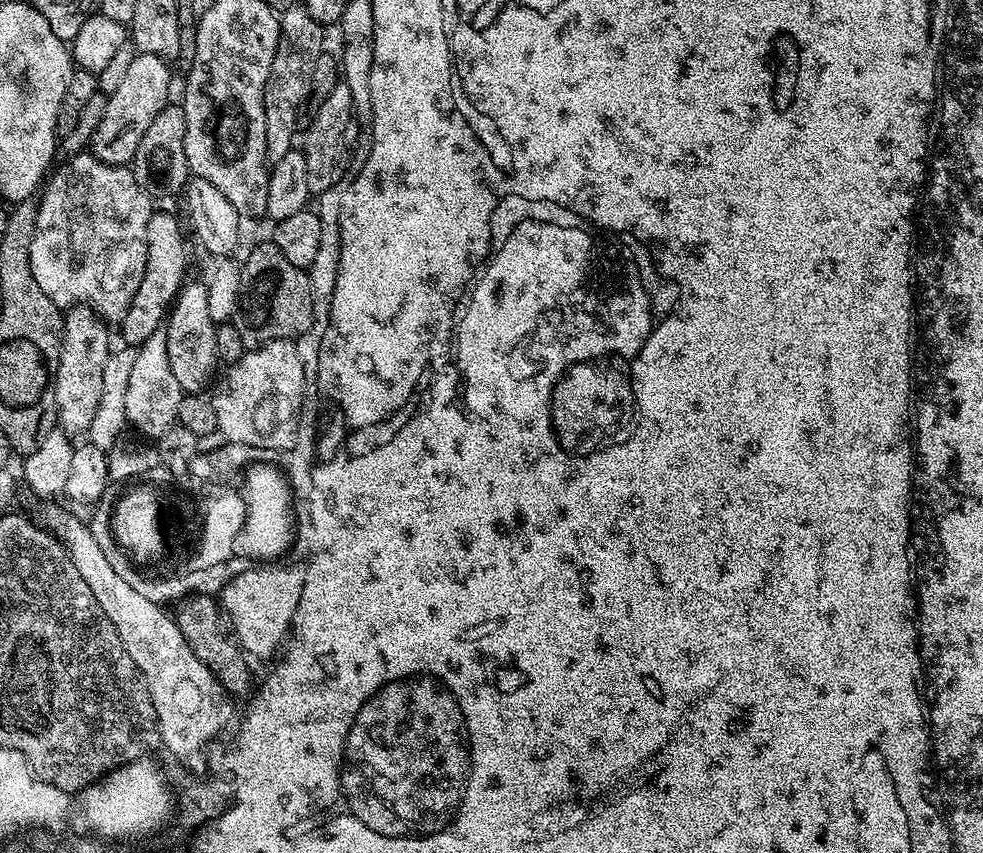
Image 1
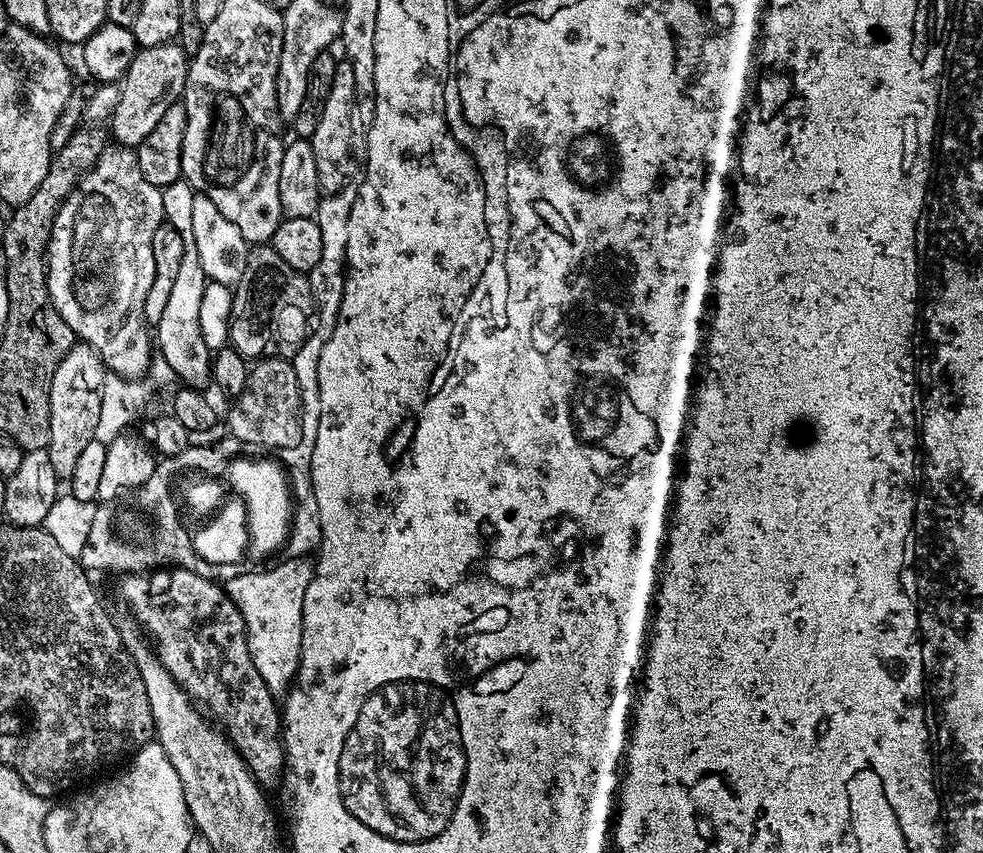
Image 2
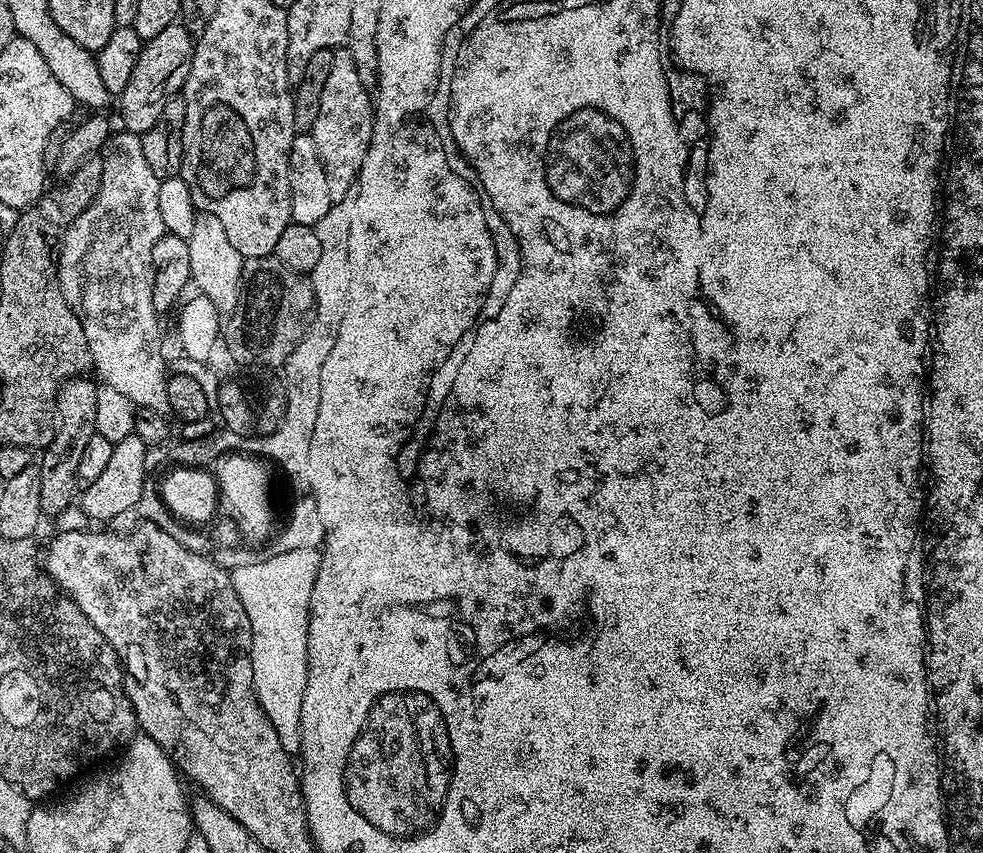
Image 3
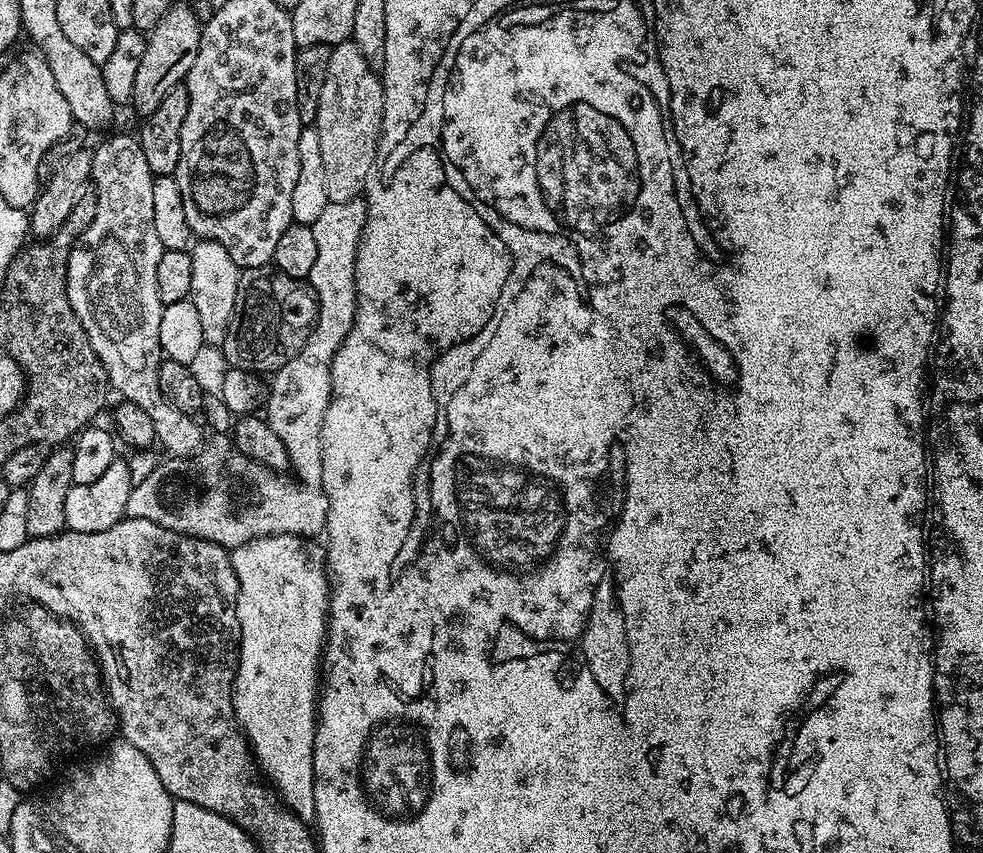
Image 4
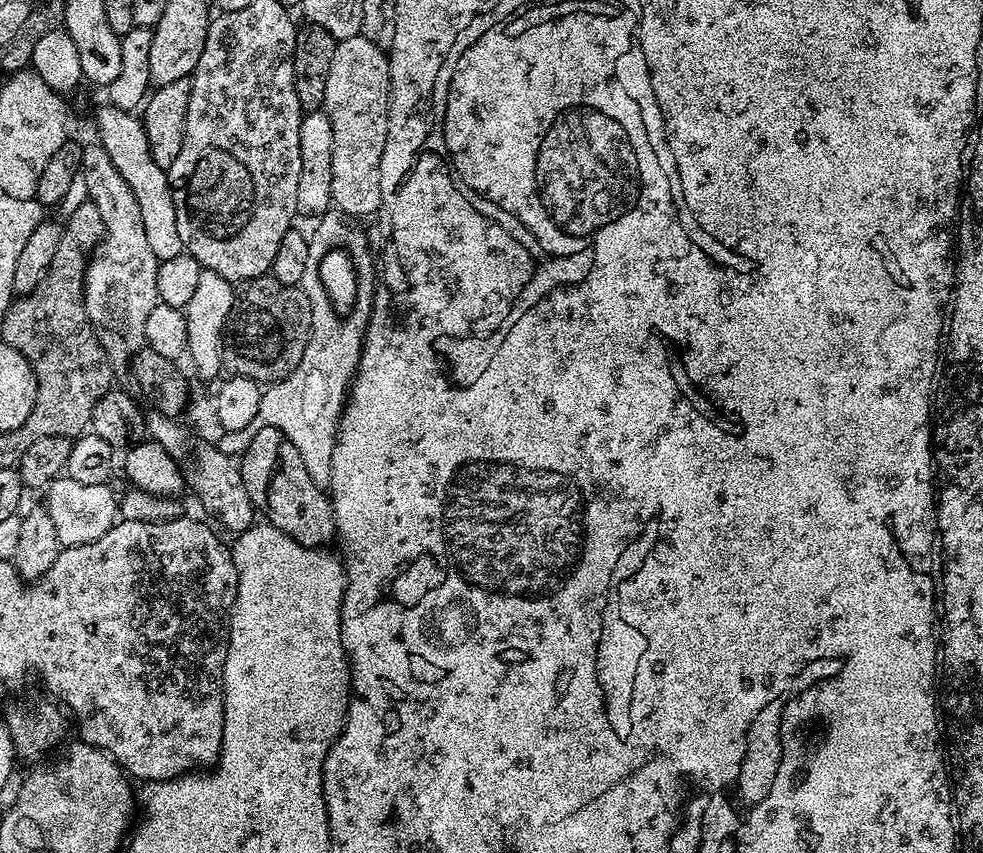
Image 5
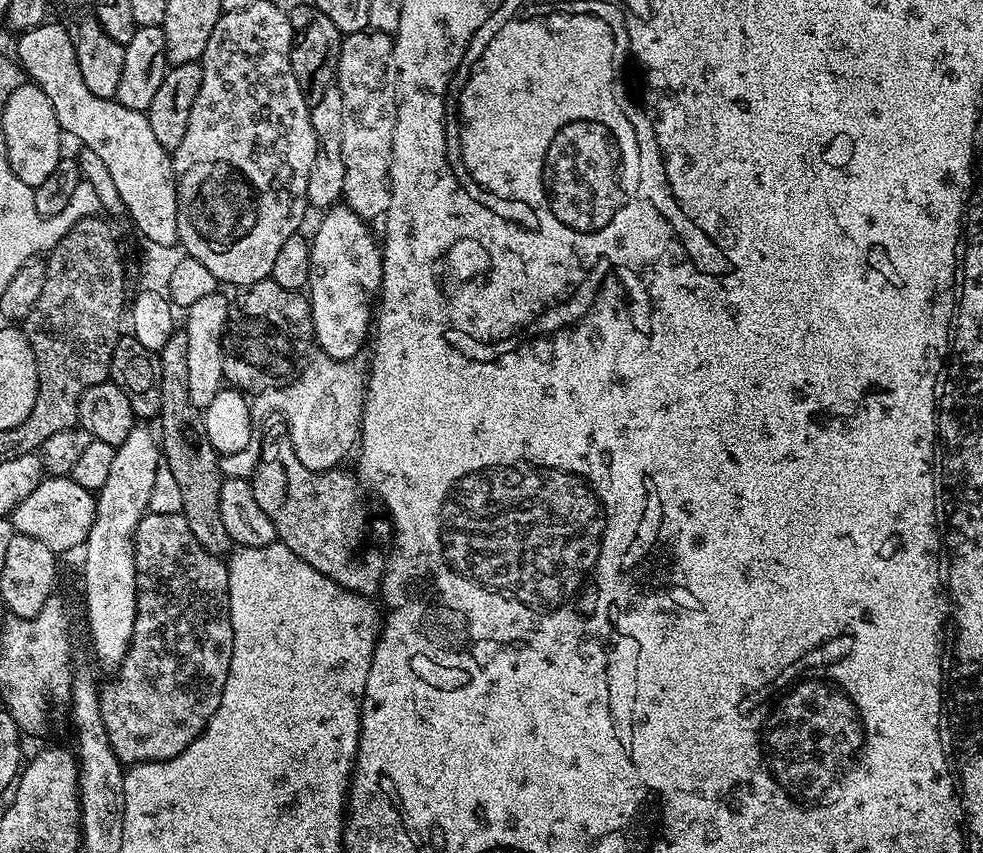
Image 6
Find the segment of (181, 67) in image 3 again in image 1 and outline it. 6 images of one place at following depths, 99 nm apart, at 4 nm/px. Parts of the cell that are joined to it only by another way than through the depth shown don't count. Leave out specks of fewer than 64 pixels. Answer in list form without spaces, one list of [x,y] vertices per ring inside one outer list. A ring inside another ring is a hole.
[[[137,54],[134,62],[126,69],[126,78],[118,90],[108,96],[106,114],[102,122],[98,122],[98,130],[94,130],[94,138],[90,145],[93,156],[107,164],[131,165],[134,154],[138,150],[138,142],[142,142],[142,134],[158,118],[158,114],[170,103],[168,91],[172,88],[172,72],[168,69],[169,61],[158,54]]]

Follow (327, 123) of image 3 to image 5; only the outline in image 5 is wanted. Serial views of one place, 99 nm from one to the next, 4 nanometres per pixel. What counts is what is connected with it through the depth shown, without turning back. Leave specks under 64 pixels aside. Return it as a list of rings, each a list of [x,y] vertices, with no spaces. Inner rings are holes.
[[[361,35],[336,41],[334,59],[330,61],[330,74],[326,74],[326,98],[322,110],[330,118],[330,128],[334,130],[334,150],[330,166],[332,202],[345,217],[372,216],[381,211],[380,163],[382,150],[386,150],[388,101],[391,95],[390,66],[385,49],[374,46],[374,42]]]

